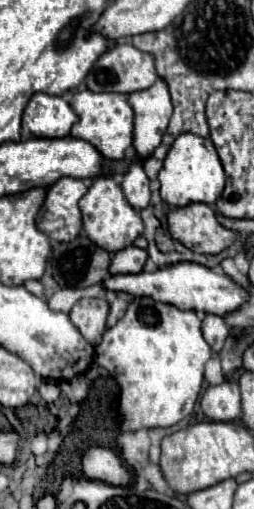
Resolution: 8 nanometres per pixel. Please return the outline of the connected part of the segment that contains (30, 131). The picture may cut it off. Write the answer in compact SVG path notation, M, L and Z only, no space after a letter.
M33 94L25 112L21 138L65 138L77 122L73 108L61 98L51 94Z

